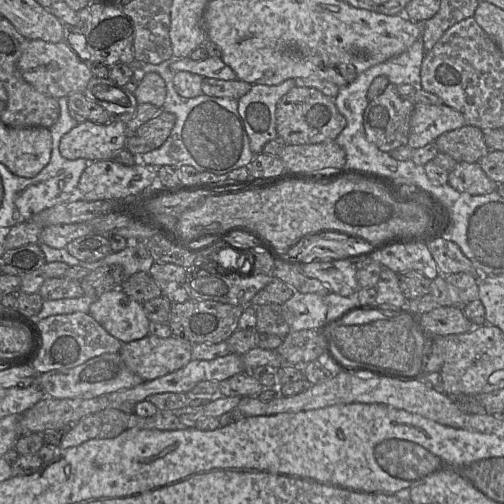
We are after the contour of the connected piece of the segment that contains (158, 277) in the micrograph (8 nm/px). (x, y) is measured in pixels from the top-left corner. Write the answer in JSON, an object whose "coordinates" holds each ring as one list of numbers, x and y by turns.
{"coordinates":[[153,262,149,273,160,287,162,295,171,303,183,303,190,298,187,292,187,272,182,266]]}

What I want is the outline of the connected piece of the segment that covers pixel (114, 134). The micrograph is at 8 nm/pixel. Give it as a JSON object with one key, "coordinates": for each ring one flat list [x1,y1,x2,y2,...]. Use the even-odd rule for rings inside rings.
{"coordinates":[[122,121,78,123,61,138,59,152,68,160,110,160,115,152,124,148,130,132,130,126]]}

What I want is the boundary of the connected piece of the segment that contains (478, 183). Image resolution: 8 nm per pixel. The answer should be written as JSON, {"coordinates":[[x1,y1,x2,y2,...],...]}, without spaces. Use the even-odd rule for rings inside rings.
{"coordinates":[[457,162,448,174,448,184,471,195,484,195,497,191,499,184,491,180,478,162]]}

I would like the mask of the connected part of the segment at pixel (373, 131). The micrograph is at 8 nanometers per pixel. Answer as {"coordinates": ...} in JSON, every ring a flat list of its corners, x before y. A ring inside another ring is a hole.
{"coordinates":[[389,83,364,110,366,138,387,153,408,144,413,109,414,104,398,93,398,86]]}

